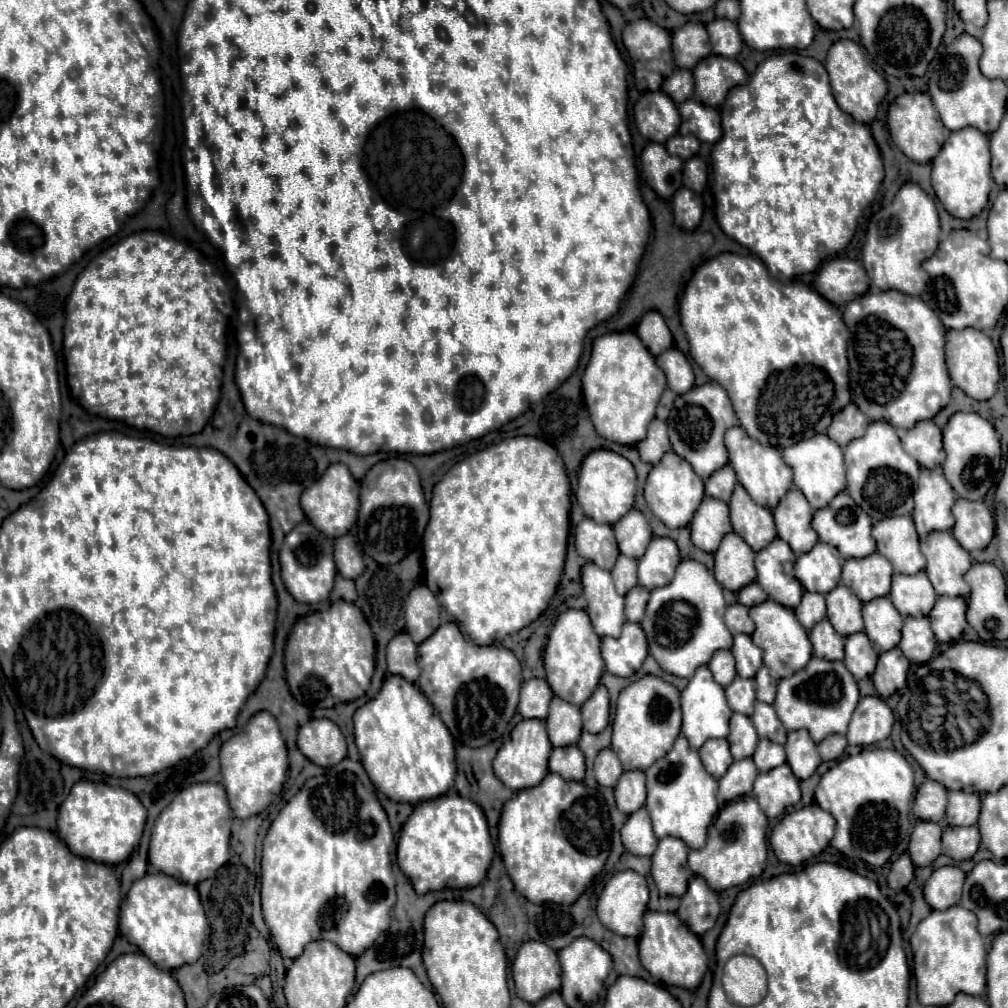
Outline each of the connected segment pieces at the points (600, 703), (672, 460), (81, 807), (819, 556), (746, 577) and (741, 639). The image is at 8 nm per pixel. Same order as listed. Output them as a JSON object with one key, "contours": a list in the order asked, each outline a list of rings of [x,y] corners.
{"contours":[[[[598,685],[590,699],[580,707],[584,729],[590,733],[600,733],[610,721],[610,699],[604,685]]],[[[668,451],[660,459],[660,463],[656,463],[652,467],[652,471],[648,473],[648,481],[646,481],[646,487],[644,487],[644,497],[646,497],[646,503],[652,509],[652,513],[666,527],[678,529],[678,527],[686,527],[690,523],[696,507],[700,505],[700,501],[704,497],[704,483],[694,473],[692,465],[688,465],[688,461],[684,461],[674,451]]],[[[76,781],[58,813],[58,835],[66,841],[72,853],[106,863],[118,865],[130,857],[138,847],[146,823],[146,809],[138,797],[122,787],[112,787],[94,781]]],[[[816,543],[808,553],[802,553],[796,559],[796,577],[804,585],[806,591],[816,591],[816,593],[828,593],[840,583],[840,561],[838,557],[830,551],[830,545]]],[[[728,533],[728,537],[724,537],[714,559],[716,581],[734,593],[756,579],[754,551],[748,549],[748,543],[736,533]]],[[[734,635],[732,655],[736,657],[736,671],[740,677],[754,677],[758,667],[762,665],[762,651],[752,643],[750,635]]]]}

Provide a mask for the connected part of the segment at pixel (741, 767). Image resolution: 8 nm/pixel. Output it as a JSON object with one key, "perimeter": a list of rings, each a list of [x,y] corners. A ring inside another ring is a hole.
{"perimeter":[[[750,757],[734,761],[728,767],[728,773],[718,779],[718,801],[726,803],[732,799],[738,799],[742,795],[748,795],[752,791],[752,783],[756,779],[758,771]]]}

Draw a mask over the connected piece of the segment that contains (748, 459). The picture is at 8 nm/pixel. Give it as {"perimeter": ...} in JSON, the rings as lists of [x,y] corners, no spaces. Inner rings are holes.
{"perimeter":[[[742,427],[728,429],[728,433],[724,435],[724,441],[726,441],[726,449],[730,453],[730,465],[736,469],[738,483],[744,485],[748,495],[758,505],[774,509],[778,505],[778,501],[786,495],[786,491],[792,487],[792,469],[784,463],[780,451],[772,445],[760,445],[756,439],[748,437]]]}

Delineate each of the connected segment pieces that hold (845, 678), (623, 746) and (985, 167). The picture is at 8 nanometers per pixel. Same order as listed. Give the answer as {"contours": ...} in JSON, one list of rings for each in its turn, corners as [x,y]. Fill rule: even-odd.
{"contours":[[[[812,657],[804,669],[796,671],[792,677],[784,677],[778,681],[774,709],[788,731],[808,729],[812,741],[820,743],[832,733],[846,733],[848,721],[858,705],[858,699],[860,693],[856,679],[852,677],[852,673],[848,673],[842,661],[826,661]]],[[[644,675],[624,687],[618,695],[612,721],[612,751],[626,771],[646,771],[648,765],[656,763],[672,749],[674,739],[680,735],[680,721],[680,691],[662,677]]],[[[960,129],[948,135],[942,151],[932,161],[932,187],[938,201],[952,217],[972,219],[988,203],[988,193],[992,187],[990,175],[992,153],[988,149],[988,135],[978,129]]]]}

